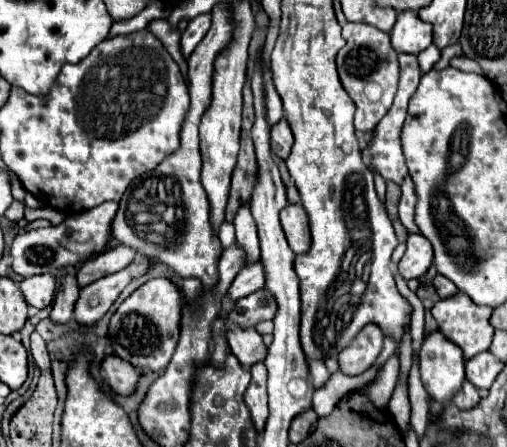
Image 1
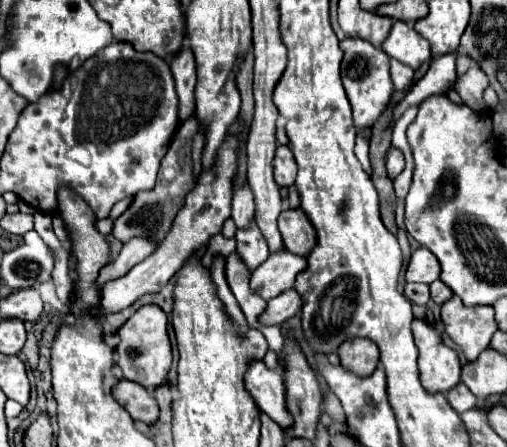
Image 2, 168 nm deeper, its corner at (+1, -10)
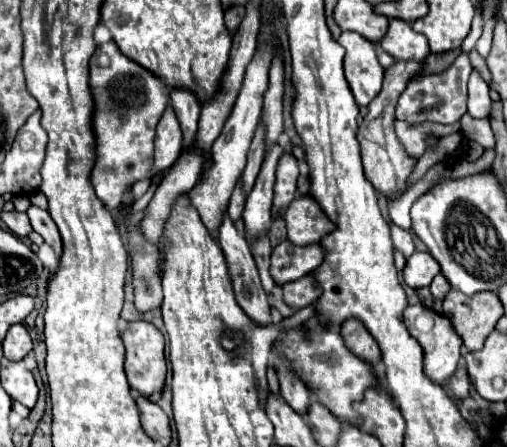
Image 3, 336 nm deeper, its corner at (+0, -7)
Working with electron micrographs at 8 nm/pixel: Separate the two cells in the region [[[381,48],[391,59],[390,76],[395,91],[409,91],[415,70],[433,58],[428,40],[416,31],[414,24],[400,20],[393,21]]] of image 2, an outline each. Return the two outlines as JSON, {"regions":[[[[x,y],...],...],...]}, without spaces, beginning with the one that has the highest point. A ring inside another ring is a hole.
{"regions":[[[[400,20],[393,21],[381,48],[390,59],[394,58],[413,70],[433,58],[428,40],[416,31],[414,24]]],[[[392,58],[390,60],[390,76],[395,91],[409,91],[413,87],[414,72],[410,67],[406,67],[402,62]]]]}

